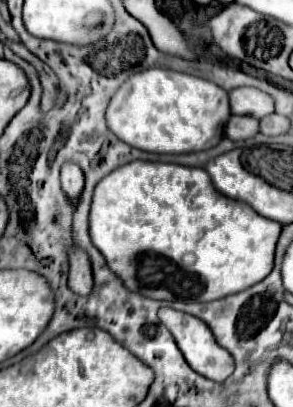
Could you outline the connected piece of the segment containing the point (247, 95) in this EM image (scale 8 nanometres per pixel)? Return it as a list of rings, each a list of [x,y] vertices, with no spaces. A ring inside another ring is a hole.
[[[234,88],[228,92],[232,114],[264,118],[274,112],[274,100],[258,88]]]

